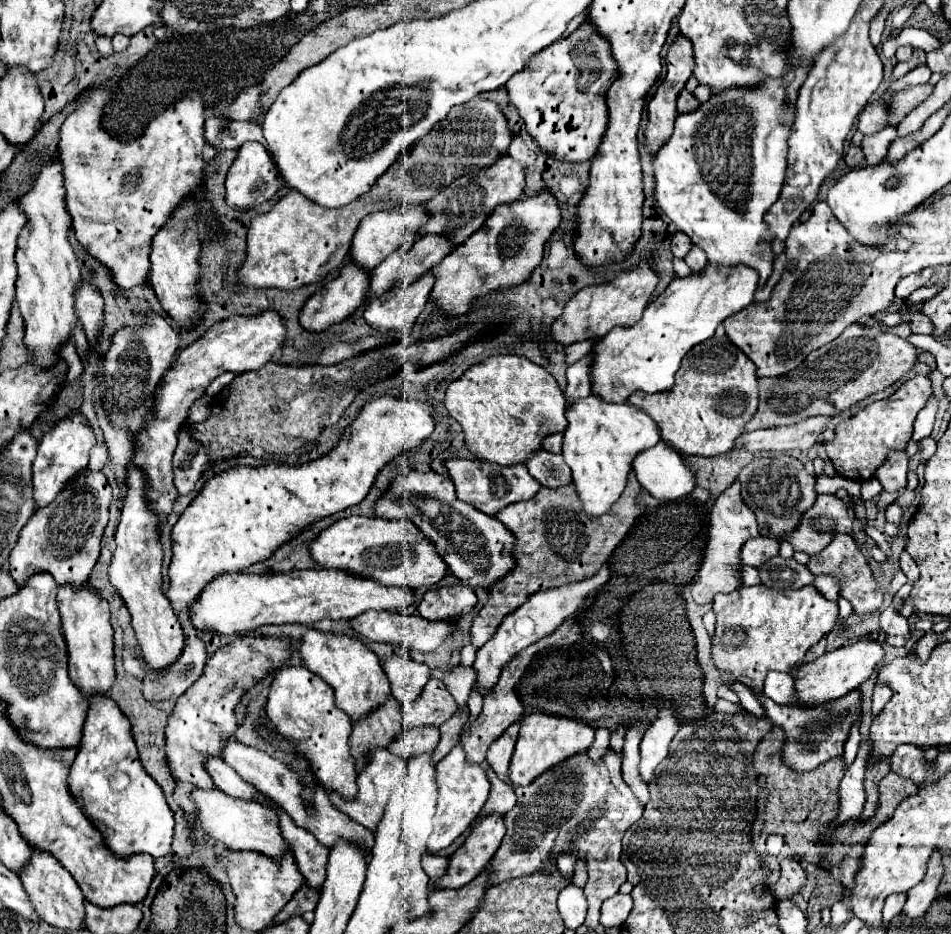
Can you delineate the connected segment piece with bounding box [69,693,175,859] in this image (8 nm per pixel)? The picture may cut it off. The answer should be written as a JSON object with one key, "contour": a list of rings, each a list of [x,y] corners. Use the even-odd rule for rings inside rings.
{"contour":[[[103,693],[89,697],[79,753],[69,773],[69,789],[117,857],[149,853],[157,859],[171,851],[173,811],[161,787],[141,769],[137,745],[133,745],[133,733],[129,733],[129,719]]]}

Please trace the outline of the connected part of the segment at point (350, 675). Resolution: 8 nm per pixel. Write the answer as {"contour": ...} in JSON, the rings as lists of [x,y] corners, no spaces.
{"contour":[[[311,629],[305,631],[299,641],[299,655],[309,671],[321,675],[335,689],[337,707],[343,709],[353,721],[379,707],[391,693],[391,685],[385,677],[385,671],[381,669],[379,657],[357,637]]]}

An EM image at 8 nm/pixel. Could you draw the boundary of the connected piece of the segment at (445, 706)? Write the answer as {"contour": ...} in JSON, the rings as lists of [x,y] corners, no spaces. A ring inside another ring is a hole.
{"contour":[[[429,679],[421,697],[413,701],[411,709],[403,713],[403,729],[419,727],[419,725],[441,725],[457,711],[457,703],[453,695],[445,689],[445,683],[439,679]]]}

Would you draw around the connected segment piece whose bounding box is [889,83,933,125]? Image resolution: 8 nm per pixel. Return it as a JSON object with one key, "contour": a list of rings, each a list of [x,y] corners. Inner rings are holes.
{"contour":[[[927,83],[907,87],[899,93],[895,93],[895,97],[891,99],[891,105],[889,105],[889,123],[899,125],[903,121],[903,117],[907,113],[911,113],[917,105],[921,105],[931,93],[933,93],[933,87],[927,85]]]}

